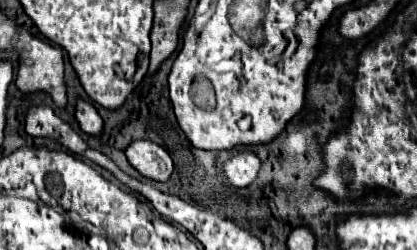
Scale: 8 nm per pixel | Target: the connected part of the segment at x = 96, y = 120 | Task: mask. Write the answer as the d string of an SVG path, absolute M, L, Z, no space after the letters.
M77 100L77 110L75 110L75 118L79 122L79 128L89 134L89 136L101 136L103 132L103 120L97 114L97 110L85 102L85 100Z

